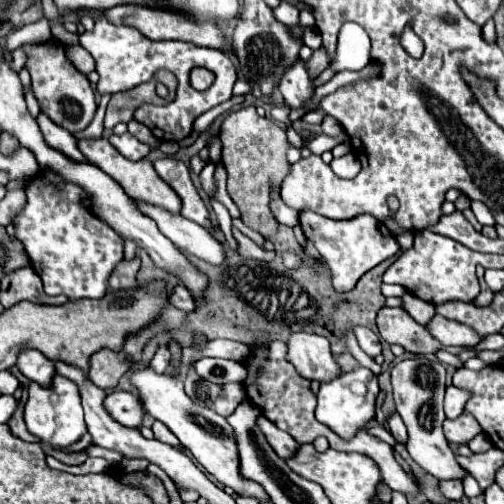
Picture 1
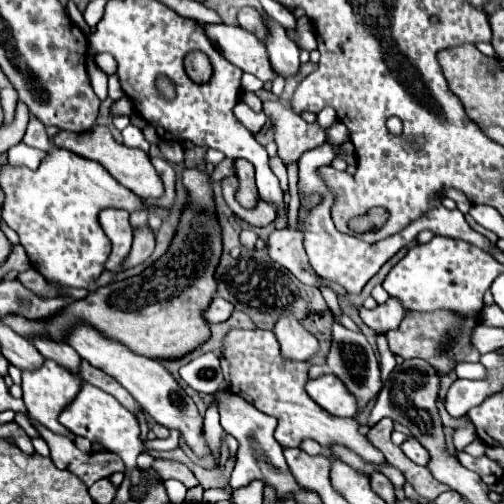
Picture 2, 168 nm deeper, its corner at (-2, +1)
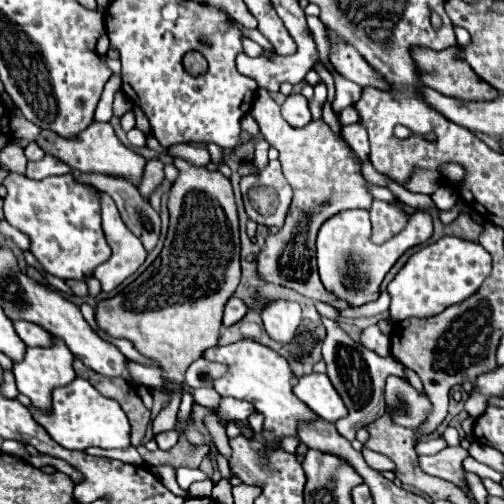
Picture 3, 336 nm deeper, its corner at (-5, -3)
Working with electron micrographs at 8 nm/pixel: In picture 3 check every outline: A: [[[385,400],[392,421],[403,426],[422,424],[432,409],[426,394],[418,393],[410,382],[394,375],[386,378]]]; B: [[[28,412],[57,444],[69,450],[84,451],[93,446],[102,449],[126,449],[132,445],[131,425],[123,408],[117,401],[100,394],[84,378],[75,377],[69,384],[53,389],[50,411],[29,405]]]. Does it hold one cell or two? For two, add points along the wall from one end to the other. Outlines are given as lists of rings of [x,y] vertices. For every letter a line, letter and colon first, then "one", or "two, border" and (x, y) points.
A: one
B: one

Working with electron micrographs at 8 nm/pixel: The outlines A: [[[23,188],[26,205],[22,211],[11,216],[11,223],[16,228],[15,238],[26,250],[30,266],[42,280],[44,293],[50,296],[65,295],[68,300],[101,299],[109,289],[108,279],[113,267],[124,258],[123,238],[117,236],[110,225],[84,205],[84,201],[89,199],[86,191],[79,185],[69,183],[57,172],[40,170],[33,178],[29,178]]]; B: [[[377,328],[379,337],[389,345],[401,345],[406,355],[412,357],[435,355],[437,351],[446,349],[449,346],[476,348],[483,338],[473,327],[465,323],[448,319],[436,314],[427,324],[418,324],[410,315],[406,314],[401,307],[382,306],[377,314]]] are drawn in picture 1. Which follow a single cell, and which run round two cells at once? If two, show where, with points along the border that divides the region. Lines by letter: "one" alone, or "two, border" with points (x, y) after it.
A: one
B: two, border (425, 324), (425, 328), (445, 347)

